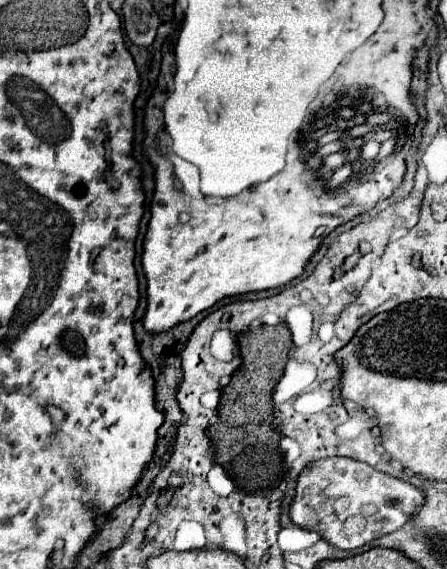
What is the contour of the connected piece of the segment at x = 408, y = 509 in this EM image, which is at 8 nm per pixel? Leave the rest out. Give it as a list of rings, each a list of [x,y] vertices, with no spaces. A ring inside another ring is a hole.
[[[335,456],[317,460],[301,472],[291,506],[291,520],[305,530],[319,532],[341,550],[353,550],[399,530],[423,504],[425,492],[421,488],[379,472],[365,462]]]

